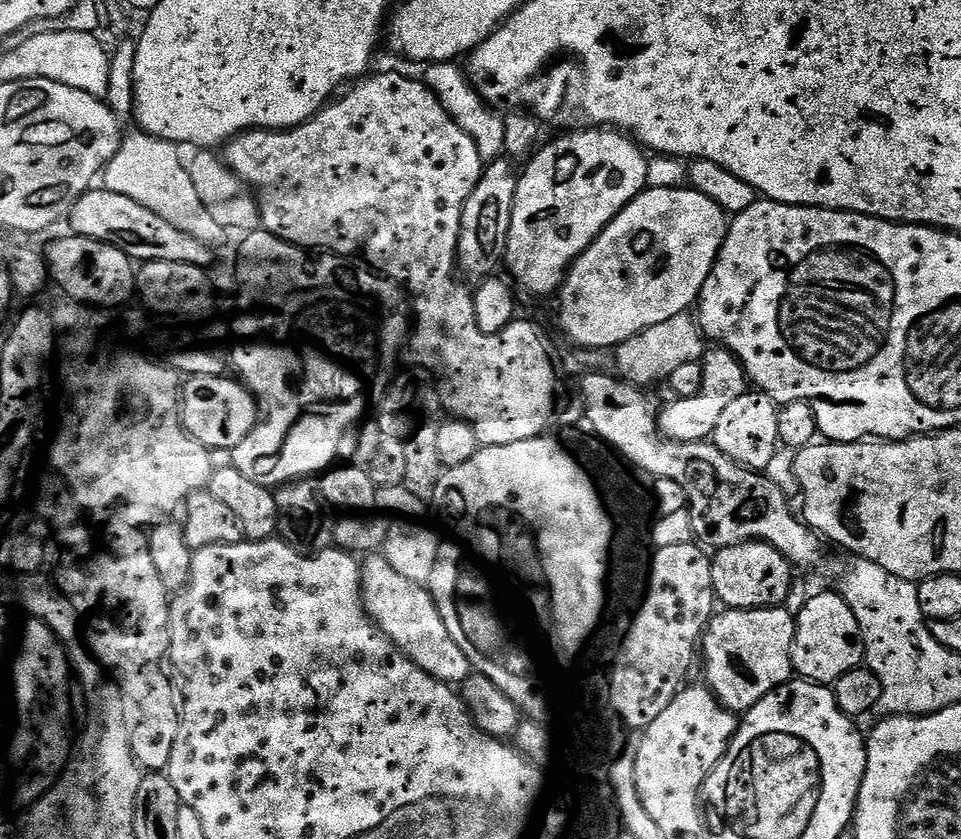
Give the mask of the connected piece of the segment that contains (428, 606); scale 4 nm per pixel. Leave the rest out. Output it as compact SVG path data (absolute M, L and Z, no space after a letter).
M380 554L369 555L363 561L360 582L364 607L371 619L405 656L410 657L419 668L426 670L426 674L453 686L458 686L470 675L468 660L450 638L432 600L432 594L425 585L402 578Z

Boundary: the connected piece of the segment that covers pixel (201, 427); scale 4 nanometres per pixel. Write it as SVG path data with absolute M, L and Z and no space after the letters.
M193 376L180 394L180 420L203 448L236 448L258 423L258 401L239 379L222 376Z

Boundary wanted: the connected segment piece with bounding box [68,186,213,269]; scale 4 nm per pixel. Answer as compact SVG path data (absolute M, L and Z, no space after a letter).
M92 186L79 193L71 204L68 224L75 235L111 241L127 256L131 256L133 261L169 260L179 264L197 264L200 268L207 269L212 260L213 249L209 245L170 226L166 218L158 218L154 210L146 210L146 206L134 202L134 198L126 198L126 194L116 194L103 186Z

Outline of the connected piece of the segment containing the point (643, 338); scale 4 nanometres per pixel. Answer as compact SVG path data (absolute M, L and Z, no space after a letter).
M689 313L674 315L666 322L652 326L617 345L616 362L621 371L618 372L627 381L645 386L644 384L652 384L662 379L665 381L679 366L699 361L705 355L706 342L697 321L690 317Z

